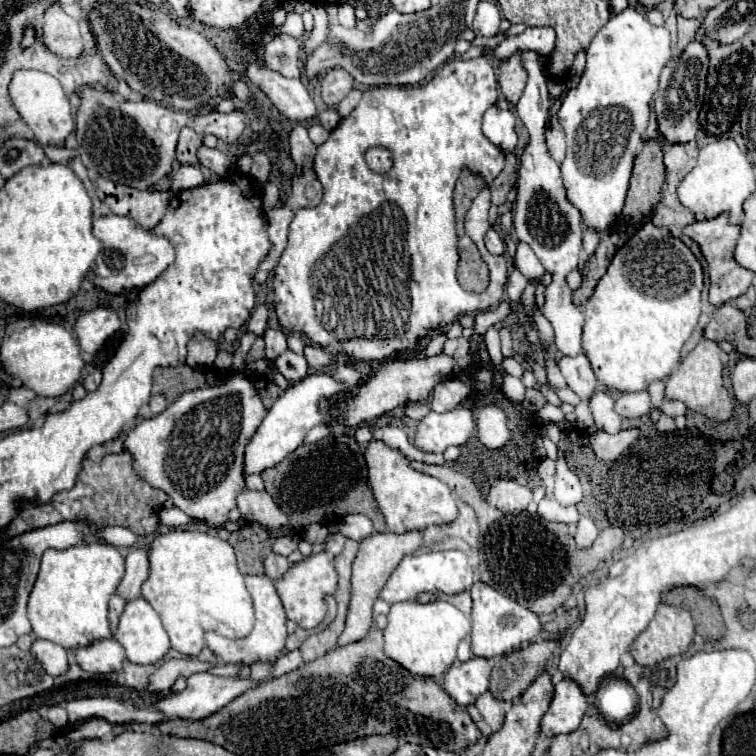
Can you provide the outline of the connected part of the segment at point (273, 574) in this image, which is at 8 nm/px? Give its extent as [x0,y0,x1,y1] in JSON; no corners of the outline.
[265,552,291,580]

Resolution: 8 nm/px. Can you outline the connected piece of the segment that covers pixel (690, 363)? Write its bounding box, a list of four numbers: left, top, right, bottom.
[665,338,733,422]

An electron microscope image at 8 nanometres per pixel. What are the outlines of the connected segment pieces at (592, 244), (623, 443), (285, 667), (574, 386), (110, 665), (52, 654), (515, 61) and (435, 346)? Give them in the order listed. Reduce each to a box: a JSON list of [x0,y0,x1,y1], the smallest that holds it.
[[583,228,599,258],[589,430,637,460],[273,650,303,676],[557,354,597,400],[75,638,125,674],[31,640,69,676],[499,52,527,104],[425,334,447,356]]

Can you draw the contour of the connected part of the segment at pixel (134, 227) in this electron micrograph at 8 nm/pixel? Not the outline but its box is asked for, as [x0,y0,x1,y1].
[93,216,175,294]

